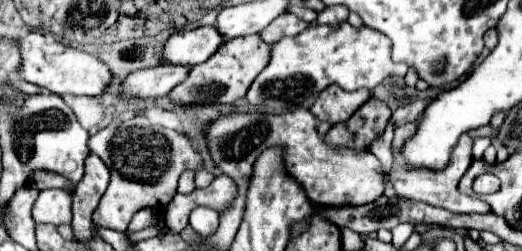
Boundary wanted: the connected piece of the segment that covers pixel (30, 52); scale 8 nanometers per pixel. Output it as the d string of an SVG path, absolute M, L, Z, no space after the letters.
M30 32L24 40L20 40L20 52L22 52L20 78L40 88L46 88L48 92L58 94L58 96L64 96L64 94L100 96L106 92L106 88L114 80L114 76L110 74L110 68L98 56L64 46L56 40L46 38L40 32Z

